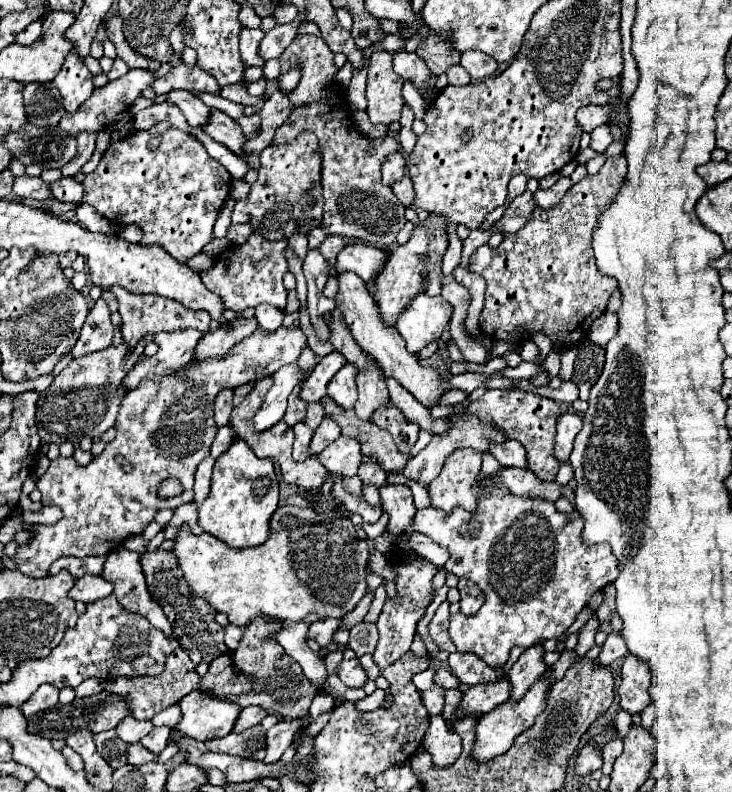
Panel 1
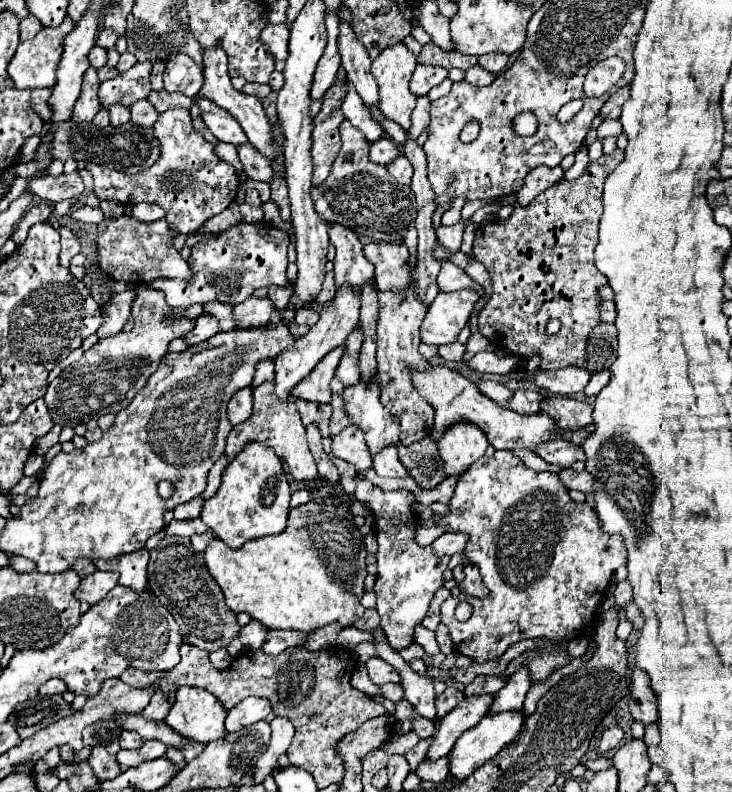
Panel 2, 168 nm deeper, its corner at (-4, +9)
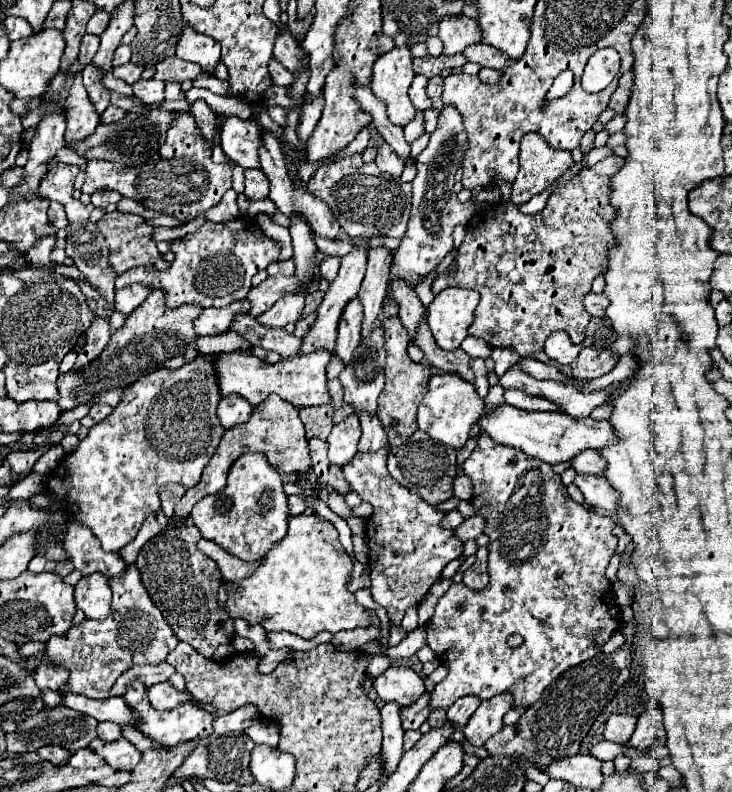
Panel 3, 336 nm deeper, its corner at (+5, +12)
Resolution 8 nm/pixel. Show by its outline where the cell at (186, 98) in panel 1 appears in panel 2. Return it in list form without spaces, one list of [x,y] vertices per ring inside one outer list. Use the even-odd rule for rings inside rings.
[[[195,96],[195,104],[201,110],[201,118],[203,118],[205,126],[211,130],[211,134],[217,140],[229,142],[233,146],[239,146],[247,140],[247,136],[243,134],[243,128],[231,114],[227,114],[227,110],[215,106],[215,102],[201,98],[201,96]]]

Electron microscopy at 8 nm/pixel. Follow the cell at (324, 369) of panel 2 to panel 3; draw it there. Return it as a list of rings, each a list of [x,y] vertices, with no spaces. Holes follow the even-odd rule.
[[[238,351],[236,353],[222,353],[214,361],[216,361],[220,397],[236,393],[236,395],[242,395],[244,399],[248,399],[252,405],[258,405],[270,393],[276,393],[284,401],[292,403],[296,409],[330,403],[330,393],[326,387],[326,365],[330,361],[328,351],[314,351],[314,355],[288,357],[288,359],[274,363],[274,365],[260,361],[252,353],[238,353]]]

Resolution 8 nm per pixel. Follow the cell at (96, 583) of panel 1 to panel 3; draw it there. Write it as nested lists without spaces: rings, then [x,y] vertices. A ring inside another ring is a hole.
[[[92,573],[82,577],[74,587],[74,599],[78,609],[82,609],[88,619],[100,621],[110,617],[112,613],[110,607],[112,591],[108,585],[108,577],[104,577],[102,573]]]

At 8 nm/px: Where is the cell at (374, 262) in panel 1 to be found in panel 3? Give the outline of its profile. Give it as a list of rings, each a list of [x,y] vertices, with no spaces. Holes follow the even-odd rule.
[[[394,281],[392,283],[392,295],[394,295],[394,299],[400,305],[400,321],[408,329],[410,341],[414,341],[416,331],[418,331],[418,323],[422,321],[422,317],[426,313],[426,307],[420,303],[418,295],[414,293],[414,289],[410,289],[402,281]]]

